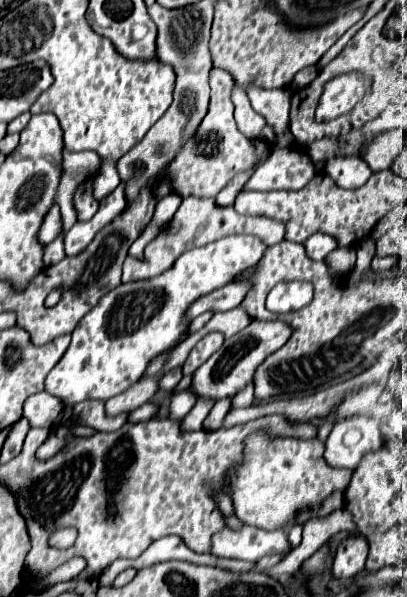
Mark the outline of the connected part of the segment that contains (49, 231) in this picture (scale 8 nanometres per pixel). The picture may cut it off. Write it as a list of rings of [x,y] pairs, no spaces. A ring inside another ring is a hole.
[[[52,206],[48,216],[44,218],[44,224],[40,226],[40,232],[36,234],[36,240],[40,240],[40,244],[48,244],[58,234],[60,234],[60,212],[58,212],[58,206]]]

